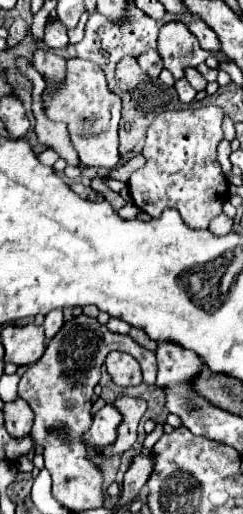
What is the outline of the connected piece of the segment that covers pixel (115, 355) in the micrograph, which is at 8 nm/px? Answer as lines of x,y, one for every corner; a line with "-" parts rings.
111,352
105,360
105,366
117,386
127,388
141,384
141,368
133,356
125,352

